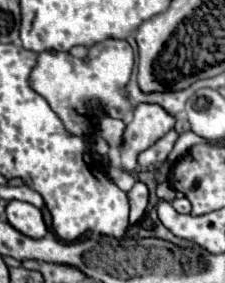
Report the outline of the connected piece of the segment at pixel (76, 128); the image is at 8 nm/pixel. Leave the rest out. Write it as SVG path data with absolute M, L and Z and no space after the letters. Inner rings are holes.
M105 40L97 46L89 48L89 62L81 62L79 58L65 54L53 54L53 52L41 52L37 56L37 66L31 72L31 86L41 94L47 104L53 108L53 112L63 120L65 128L71 134L77 134L81 138L89 138L91 130L97 126L95 114L113 116L113 118L127 118L129 112L133 112L133 106L129 106L129 100L125 94L121 94L121 86L129 82L133 70L133 50L125 40ZM91 98L99 98L103 102L101 108L91 108L87 102Z

